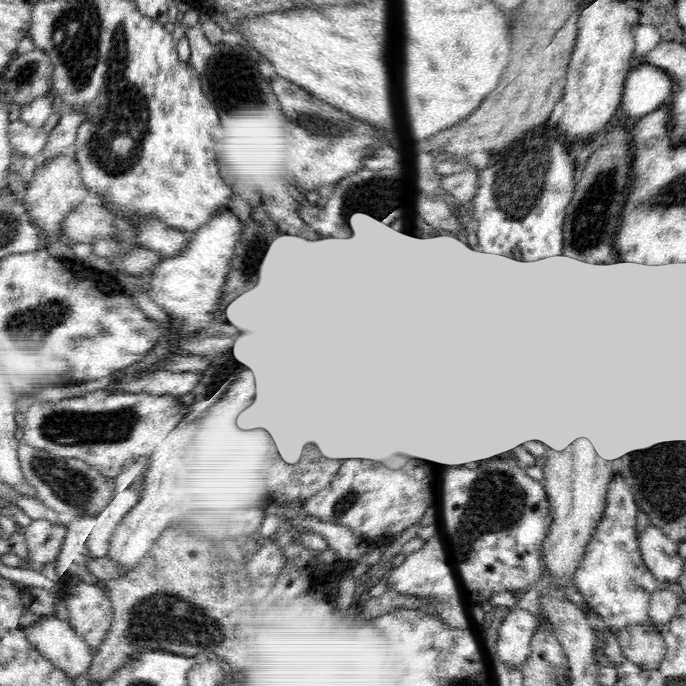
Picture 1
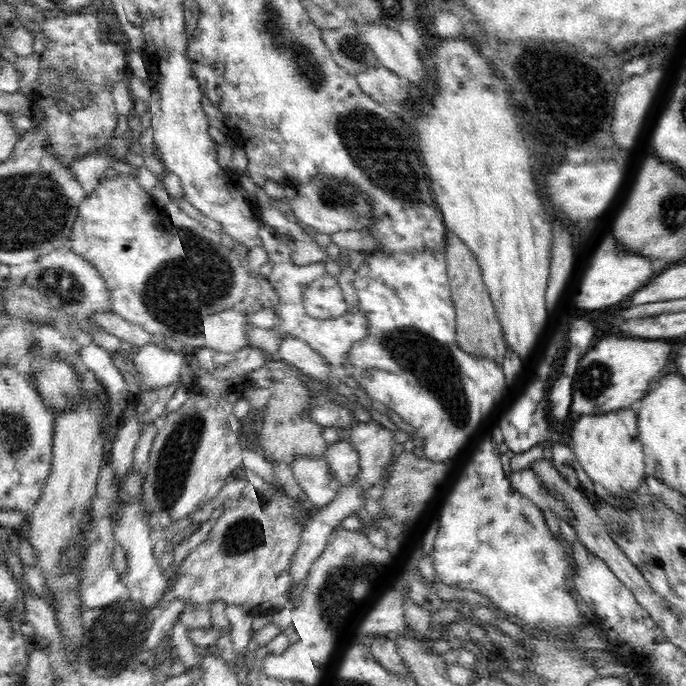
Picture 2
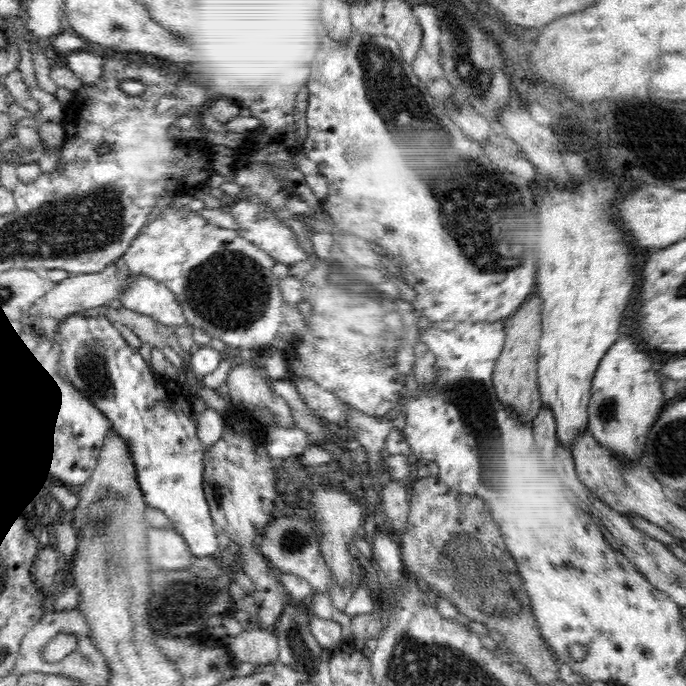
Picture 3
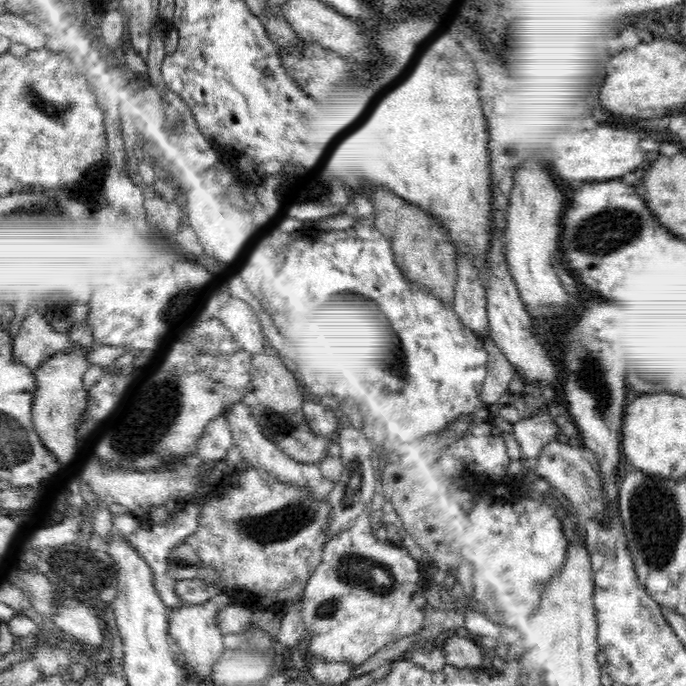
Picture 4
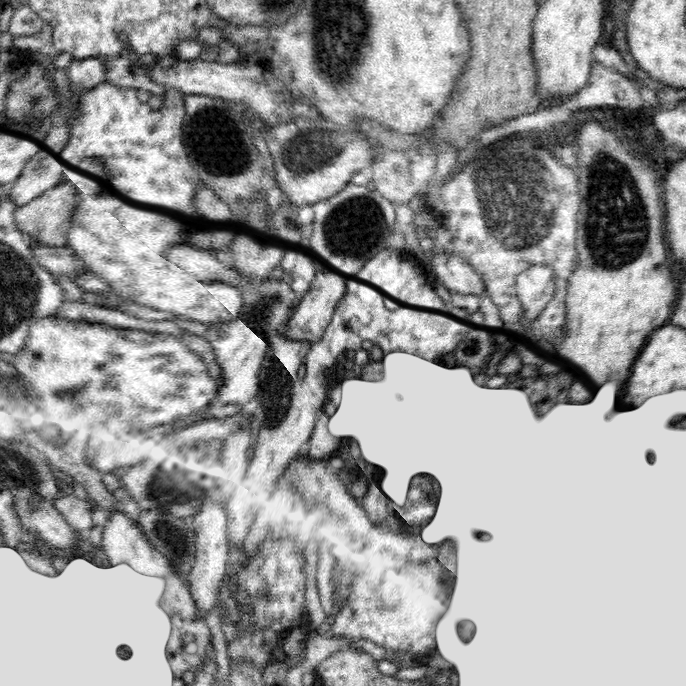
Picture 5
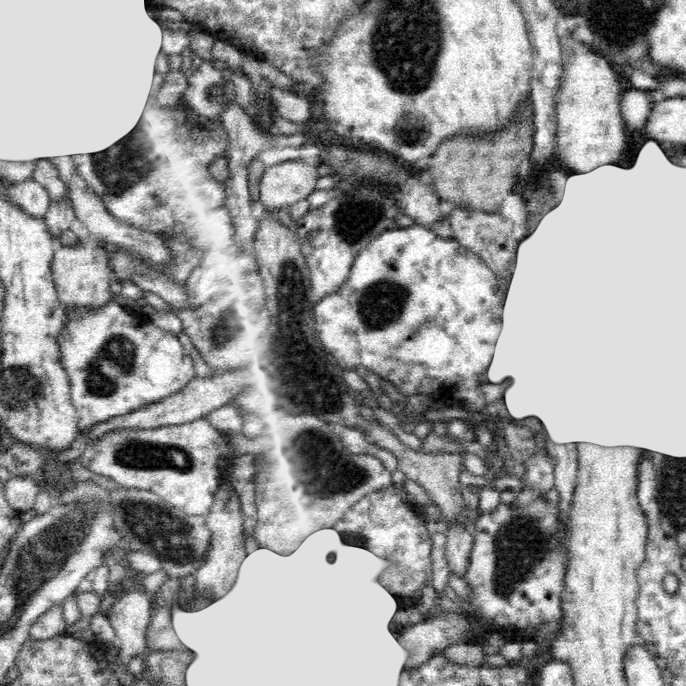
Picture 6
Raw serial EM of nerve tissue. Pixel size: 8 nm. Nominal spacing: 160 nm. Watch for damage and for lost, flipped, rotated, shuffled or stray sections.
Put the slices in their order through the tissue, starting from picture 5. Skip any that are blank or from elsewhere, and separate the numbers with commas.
5, 1, 6, 4, 2, 3

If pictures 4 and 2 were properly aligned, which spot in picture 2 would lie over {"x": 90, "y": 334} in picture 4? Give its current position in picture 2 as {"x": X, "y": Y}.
{"x": 90, "y": 306}

